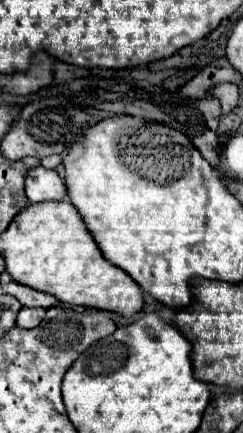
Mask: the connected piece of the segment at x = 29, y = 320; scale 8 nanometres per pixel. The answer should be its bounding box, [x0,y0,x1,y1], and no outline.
[17,307,45,329]

